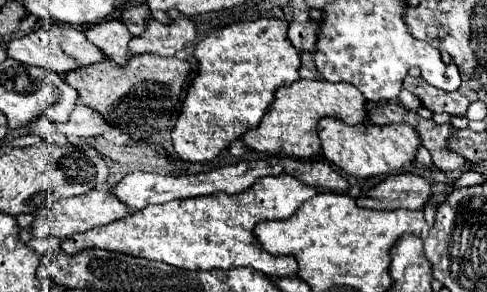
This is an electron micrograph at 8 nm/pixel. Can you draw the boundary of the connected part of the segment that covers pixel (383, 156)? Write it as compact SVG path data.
M321 118L317 124L317 134L321 140L323 156L345 170L347 174L369 178L379 174L395 174L401 170L403 164L411 162L417 154L419 134L407 126L407 124L385 124L385 126L373 126L373 124L359 124L349 126L343 124L337 118Z

